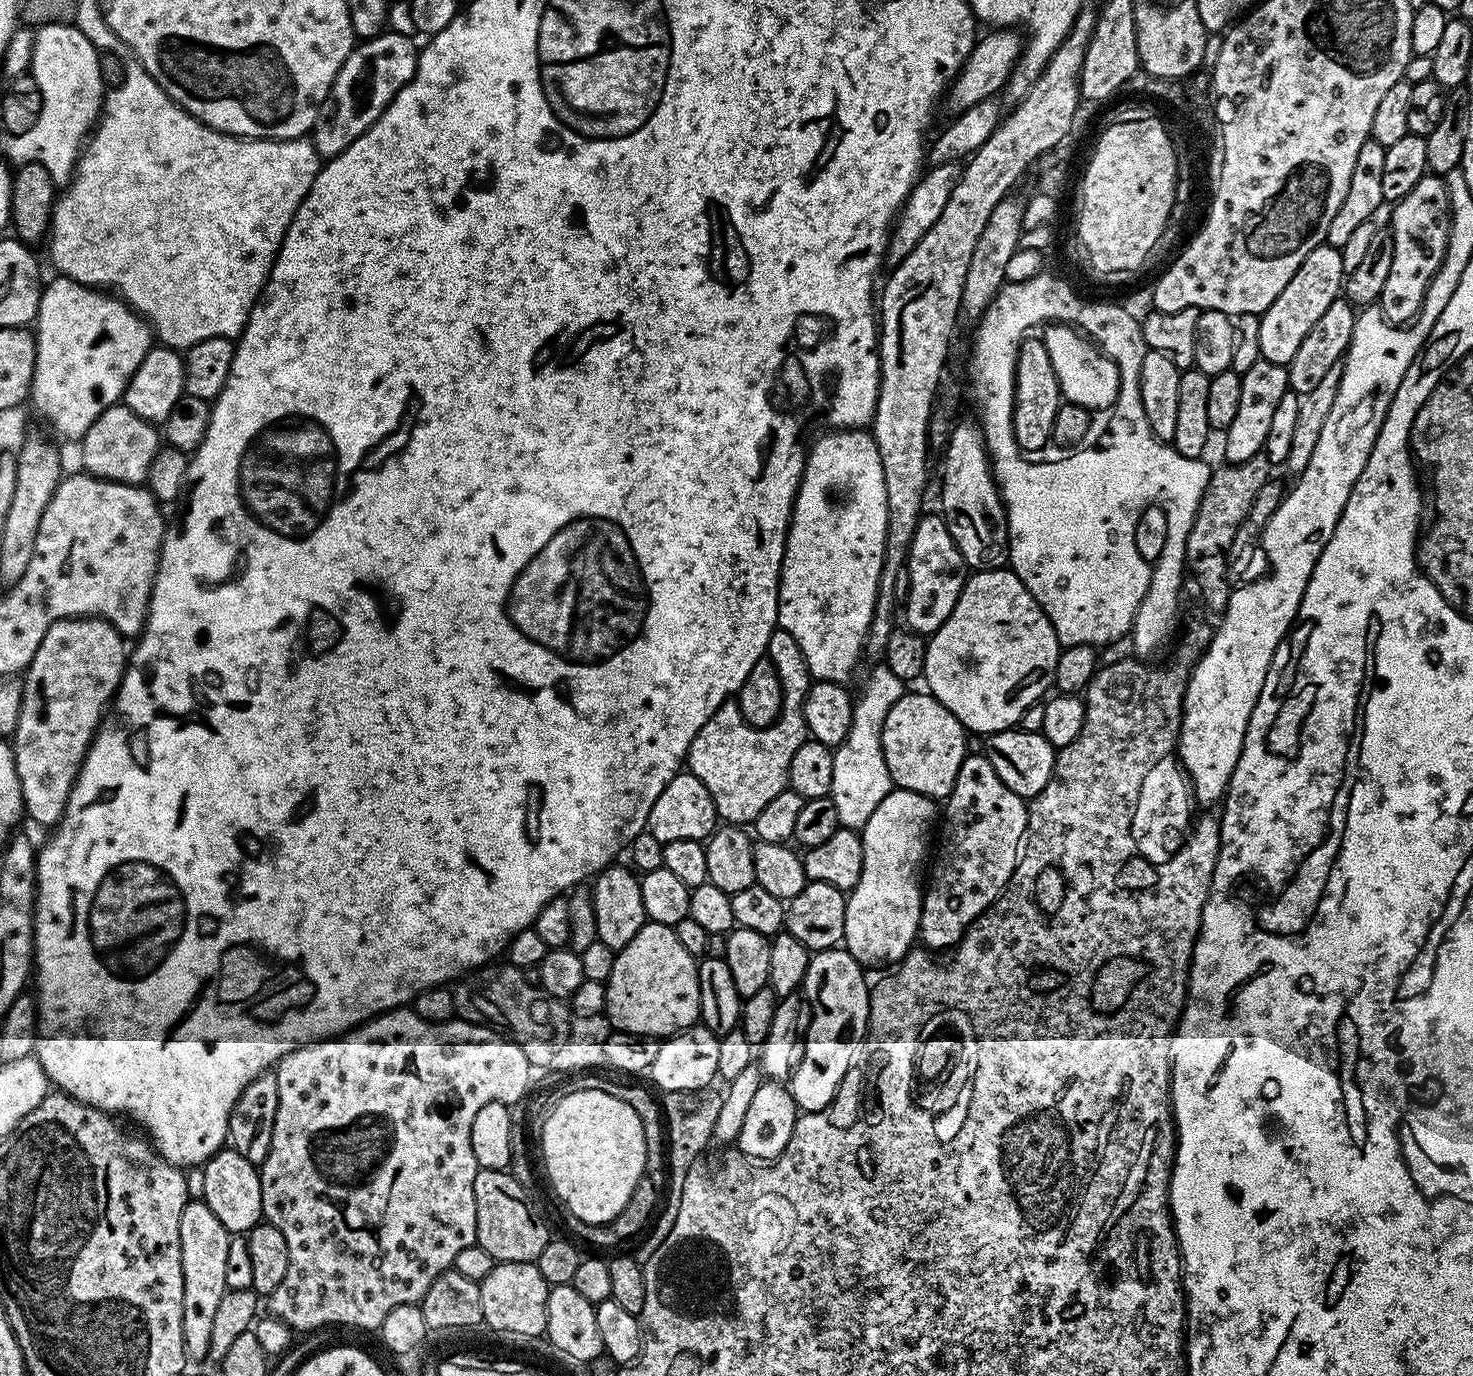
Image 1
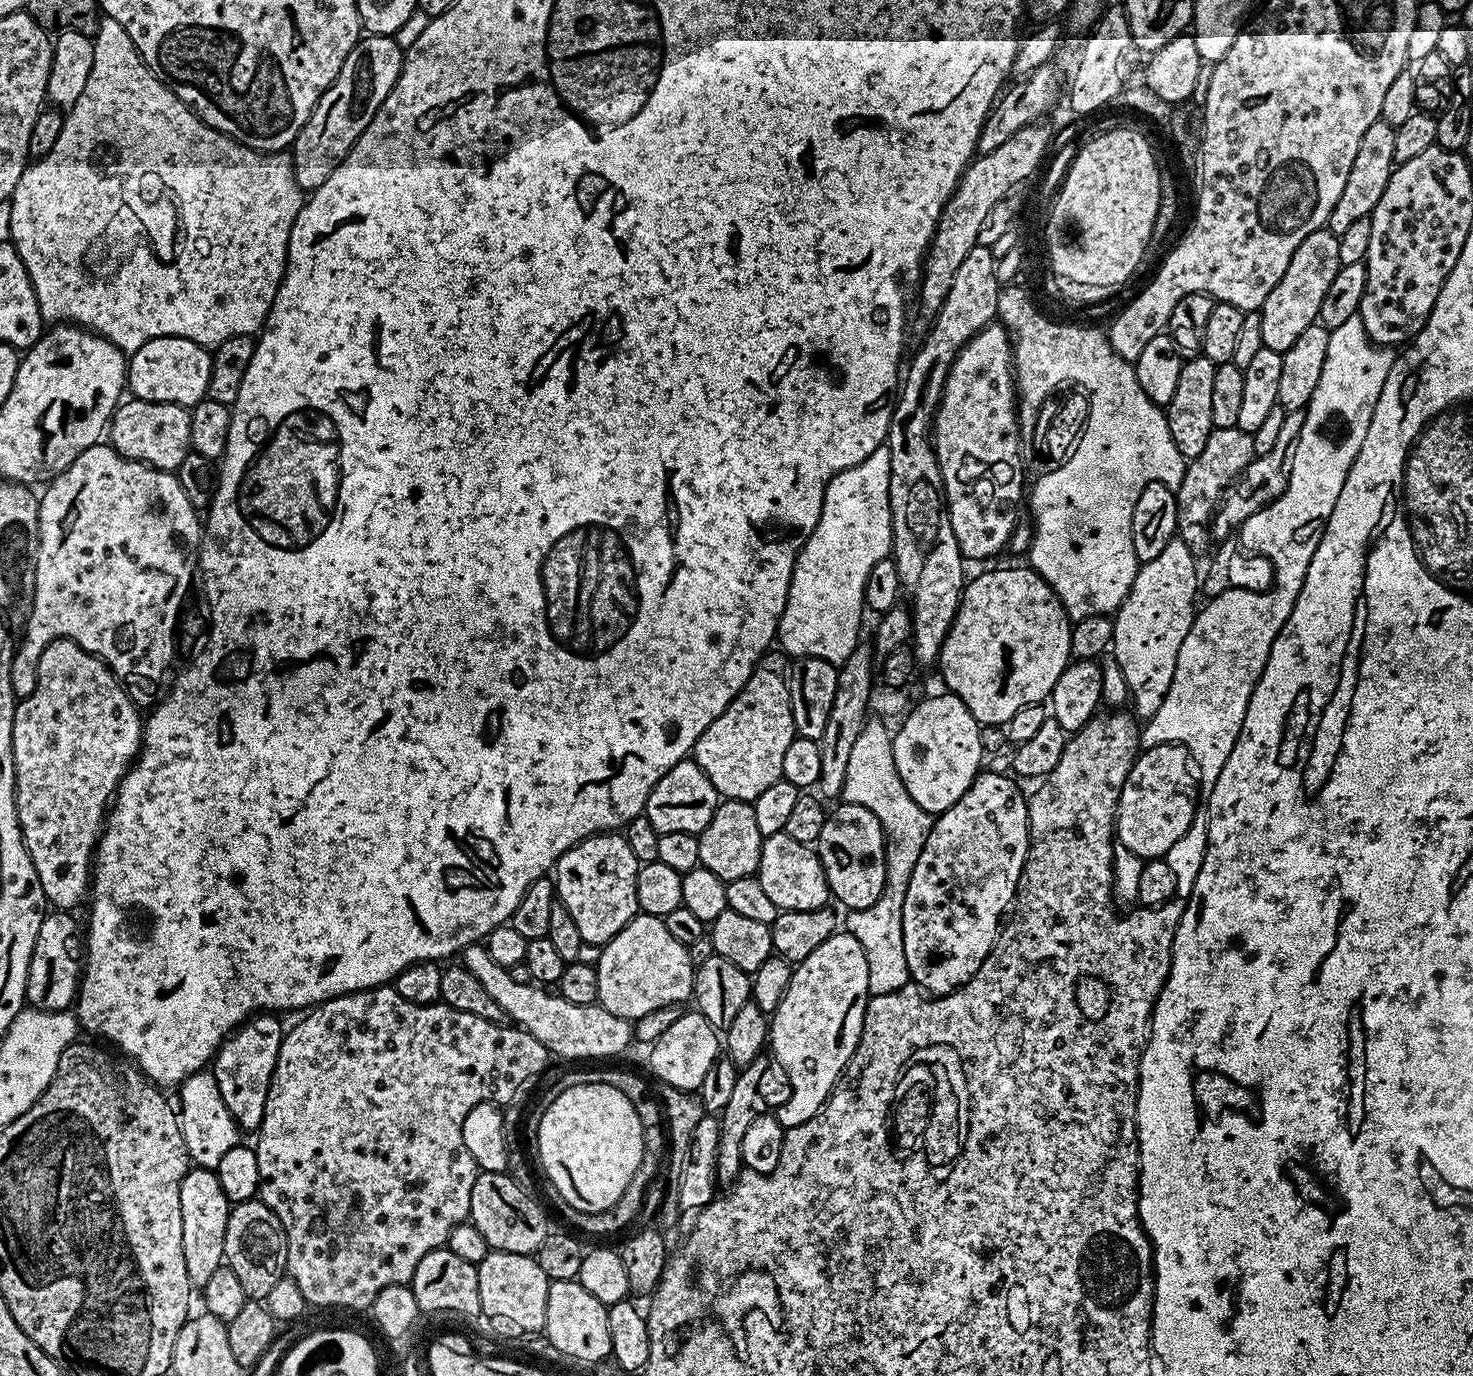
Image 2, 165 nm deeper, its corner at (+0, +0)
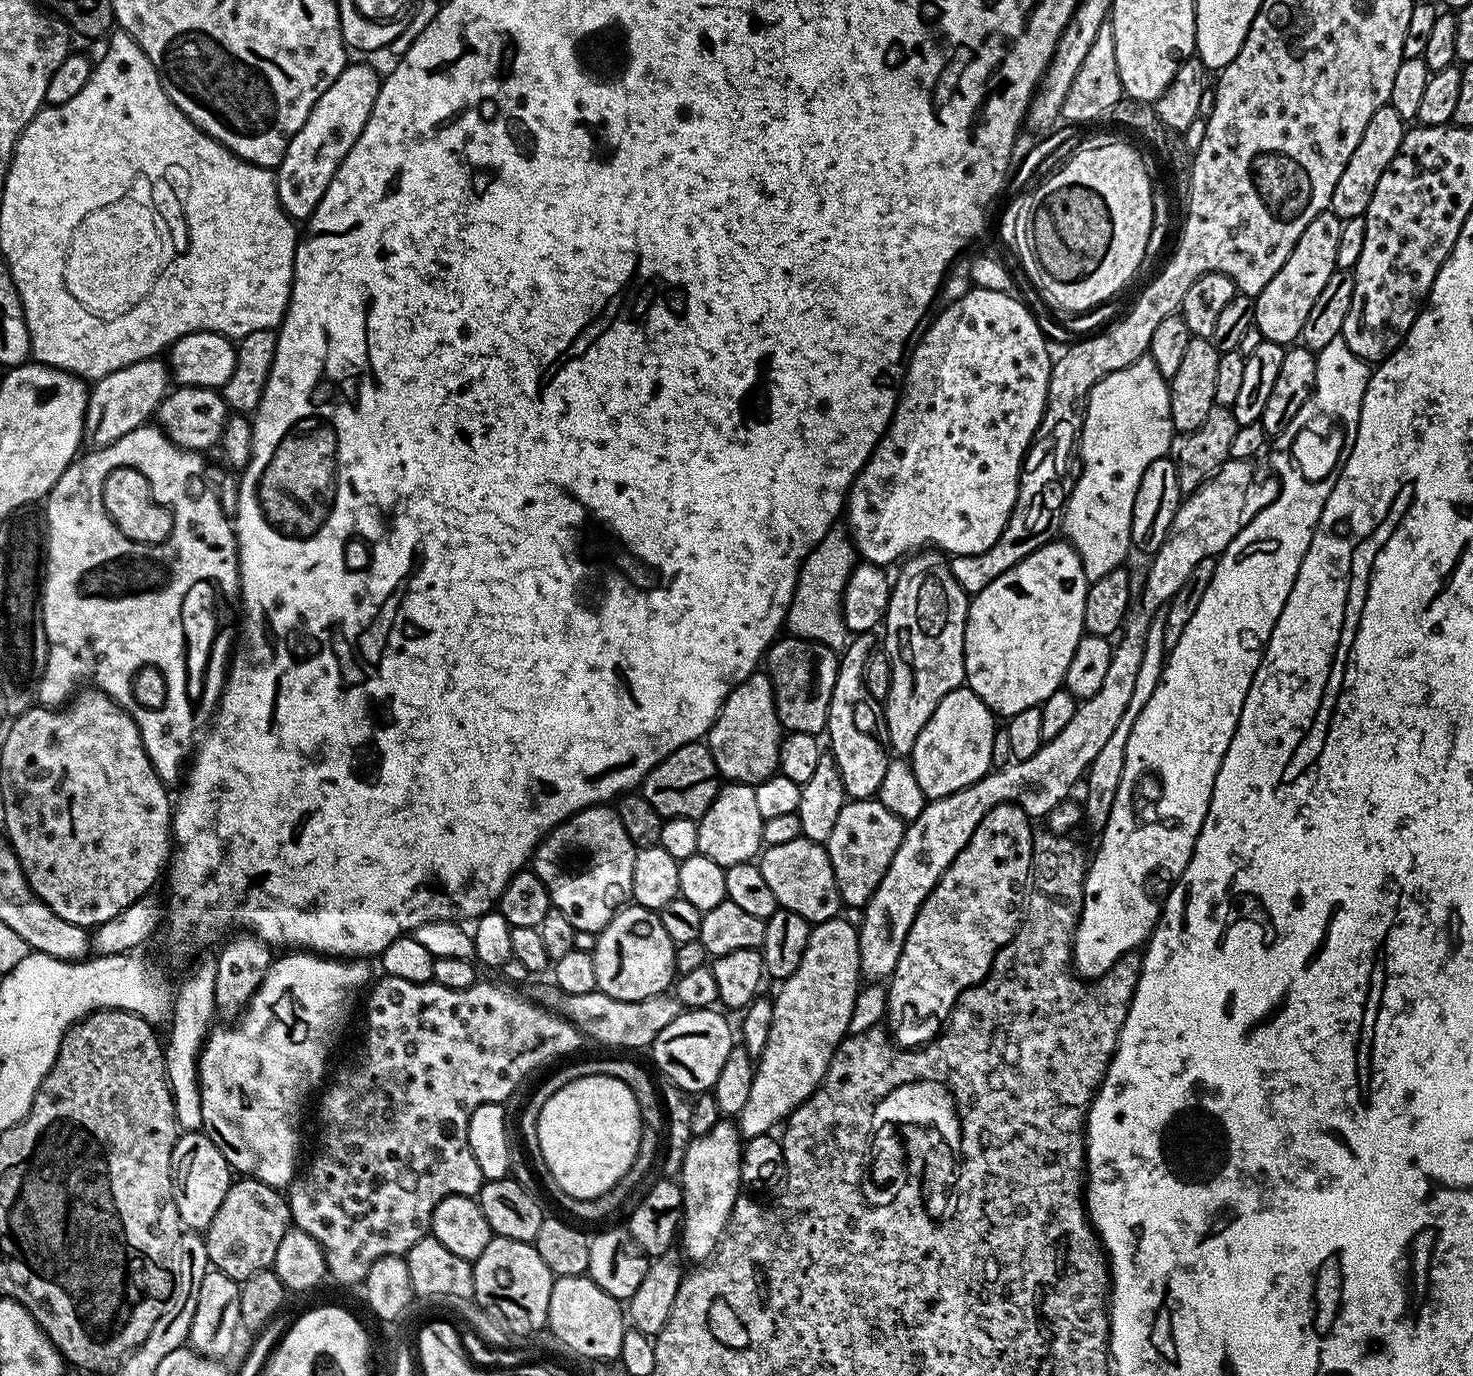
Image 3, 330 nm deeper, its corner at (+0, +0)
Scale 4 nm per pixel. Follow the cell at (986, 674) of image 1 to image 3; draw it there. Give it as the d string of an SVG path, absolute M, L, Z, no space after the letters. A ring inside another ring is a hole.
M1057 538L1051 544L1034 550L1034 554L1030 554L1030 558L1022 558L1022 562L1018 562L1018 566L1006 570L1006 574L1002 574L1002 578L994 578L994 582L990 582L990 586L986 586L986 590L975 593L971 597L968 606L966 634L964 635L964 679L968 689L974 694L978 694L978 698L982 698L982 702L986 702L988 709L997 717L1007 718L1014 714L1022 714L1022 710L1039 708L1046 702L1046 698L1050 698L1050 694L1054 694L1062 687L1066 666L1070 666L1070 658L1074 658L1074 650L1078 646L1080 637L1085 635L1084 611L1086 610L1086 594L1089 583L1088 575L1085 574L1080 561L1080 555L1072 549L1071 544Z

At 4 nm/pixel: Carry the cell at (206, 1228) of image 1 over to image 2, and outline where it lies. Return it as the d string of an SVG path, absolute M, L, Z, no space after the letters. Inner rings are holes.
M195 1167L189 1169L179 1187L182 1205L182 1254L186 1254L186 1274L193 1286L210 1282L214 1270L224 1263L226 1222L231 1212L230 1201L224 1195L215 1171Z

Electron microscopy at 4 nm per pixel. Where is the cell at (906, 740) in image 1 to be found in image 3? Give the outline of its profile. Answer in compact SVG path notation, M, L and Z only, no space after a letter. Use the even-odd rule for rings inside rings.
M967 686L950 690L950 694L946 694L946 698L938 702L938 710L934 710L934 714L930 714L930 722L922 726L922 734L918 734L910 757L912 773L918 786L922 786L924 797L928 800L937 800L949 796L988 775L993 767L992 751L996 748L996 736L998 740L996 723L997 717L988 709L986 702L982 702L982 698L978 698L978 694L974 694Z

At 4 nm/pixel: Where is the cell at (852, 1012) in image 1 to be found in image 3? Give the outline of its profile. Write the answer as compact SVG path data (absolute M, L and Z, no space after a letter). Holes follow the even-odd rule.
M840 919L824 920L813 927L806 954L802 954L802 962L798 962L798 970L794 970L794 974L790 974L790 978L779 985L780 993L774 996L770 1038L766 1038L764 1053L758 1057L754 1082L750 1086L750 1098L746 1106L742 1106L738 1117L740 1134L744 1140L769 1135L775 1124L783 1125L798 1105L816 1093L828 1072L828 1064L836 1055L837 1046L849 1035L850 1014L854 1010L856 994L862 984L860 938L853 921L851 924L848 920Z

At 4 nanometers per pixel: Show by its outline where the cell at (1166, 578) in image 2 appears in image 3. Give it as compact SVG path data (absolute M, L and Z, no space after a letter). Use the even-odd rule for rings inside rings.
M1156 618L1148 626L1142 650L1142 666L1138 669L1134 695L1130 697L1126 711L1122 713L1122 722L1118 722L1118 727L1115 728L1114 734L1110 734L1106 746L1102 746L1102 750L1098 750L1094 762L1090 762L1086 779L1082 784L1082 789L1084 788L1083 823L1089 824L1094 830L1093 833L1103 832L1106 822L1110 818L1110 810L1114 810L1114 797L1118 795L1118 785L1122 783L1122 766L1126 766L1126 742L1130 739L1130 730L1134 730L1134 722L1138 722L1138 714L1142 714L1142 706L1146 706L1146 702L1150 702L1150 694L1154 694L1154 690L1158 686L1165 663L1164 622L1163 619Z

